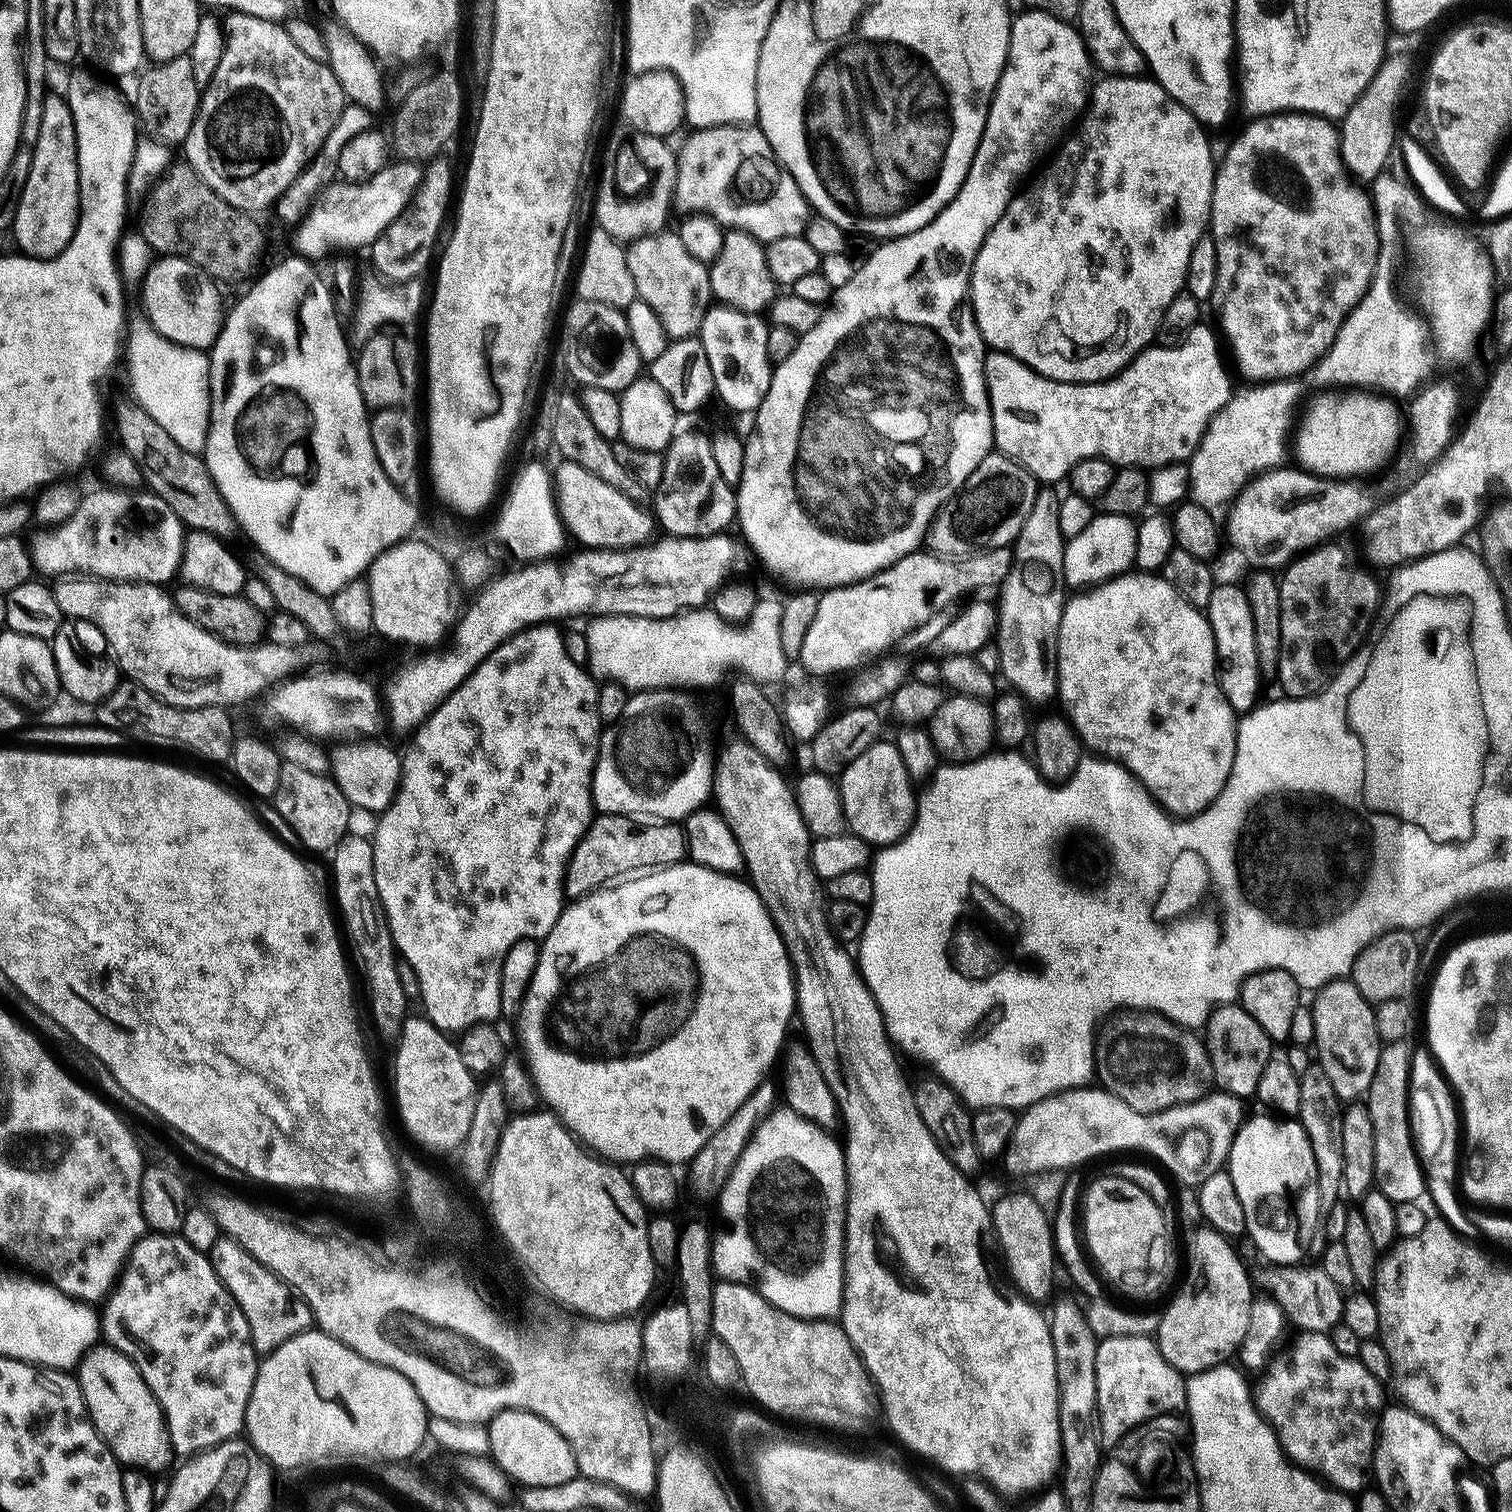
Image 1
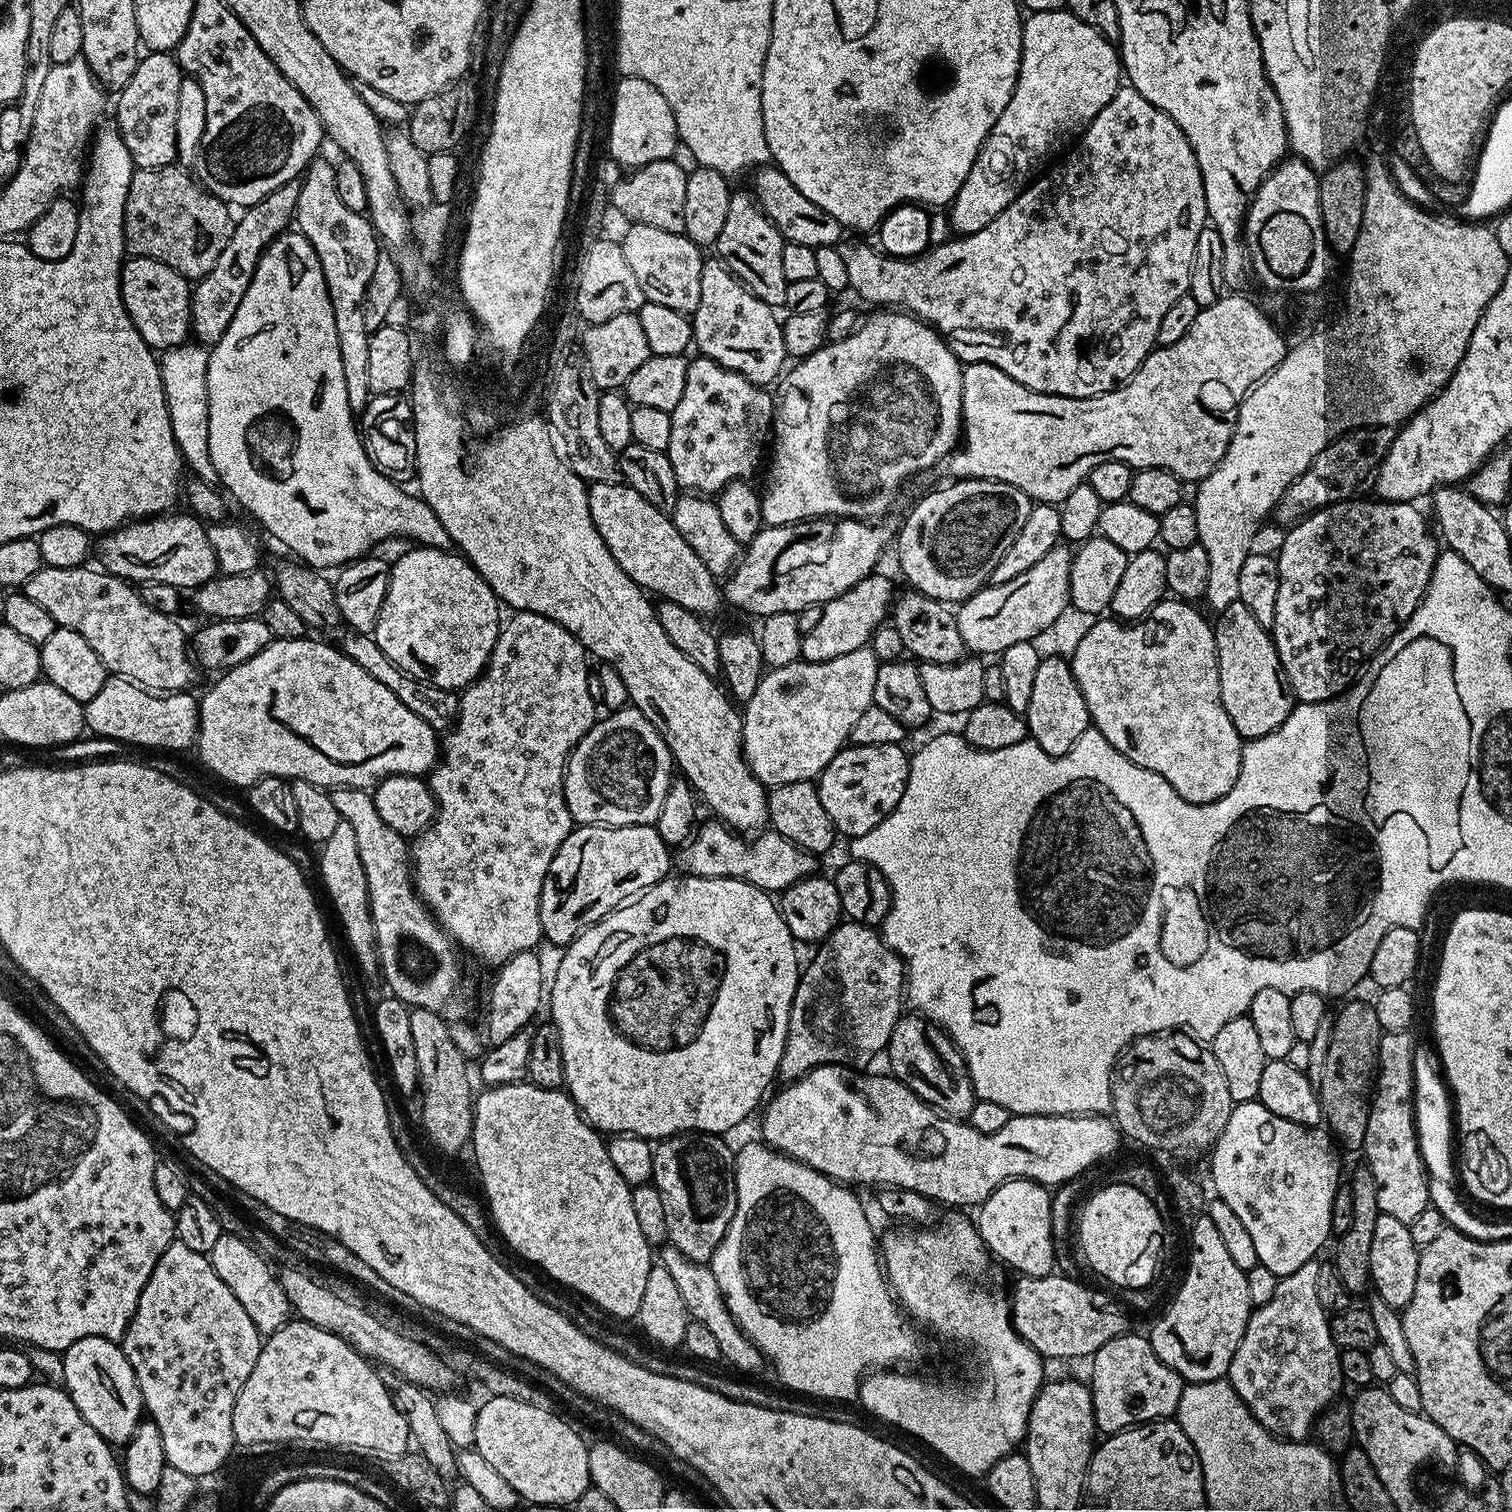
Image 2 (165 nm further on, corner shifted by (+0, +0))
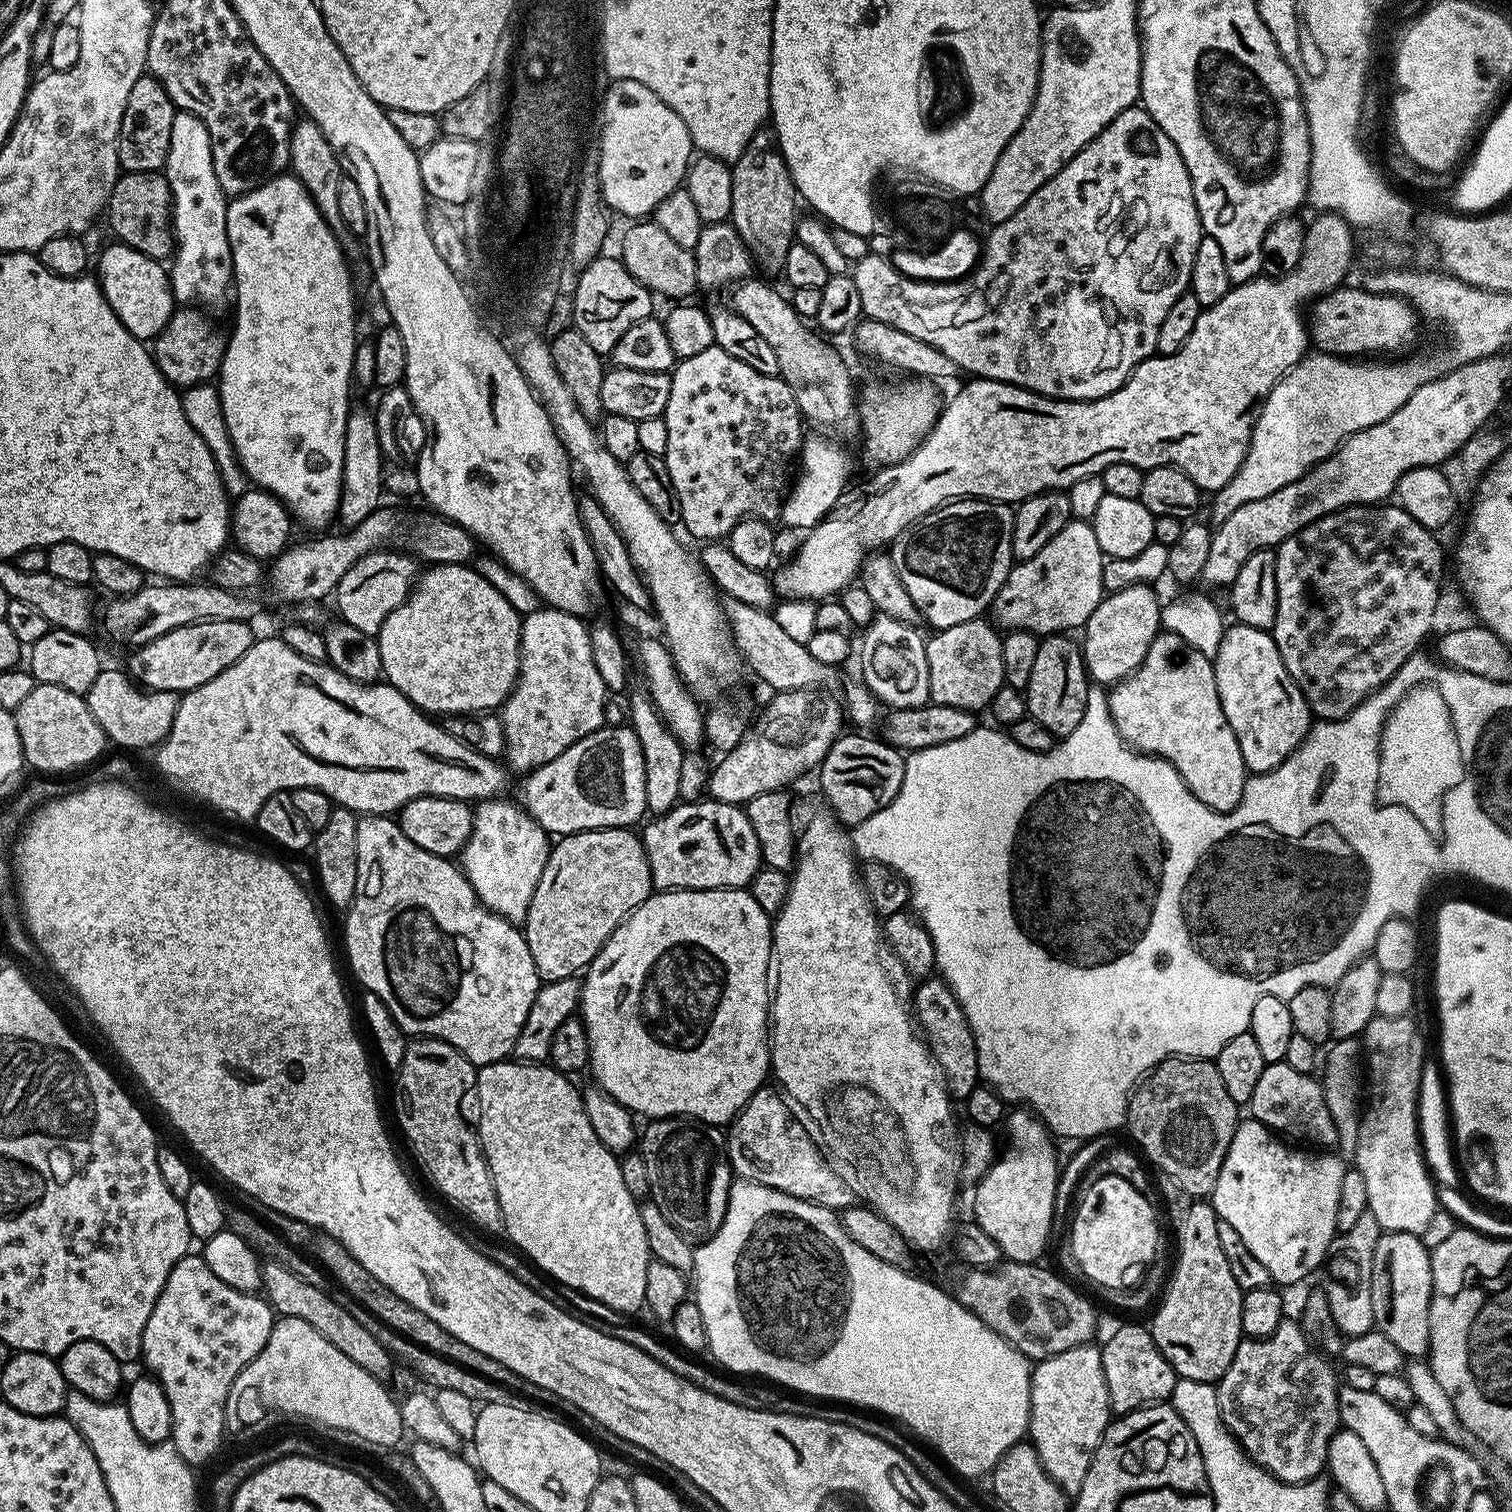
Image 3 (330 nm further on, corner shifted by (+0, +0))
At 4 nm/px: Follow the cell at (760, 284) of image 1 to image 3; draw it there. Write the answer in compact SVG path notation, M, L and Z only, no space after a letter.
M762 126L750 138L748 148L731 165L732 185L734 186L734 202L732 203L732 215L730 222L736 227L737 233L744 240L744 244L751 253L751 259L761 264L768 272L783 273L784 263L786 262L786 250L796 240L796 200L798 204L798 193L796 183L792 180L790 170L786 166L784 156L780 153L780 143L775 131L771 127Z

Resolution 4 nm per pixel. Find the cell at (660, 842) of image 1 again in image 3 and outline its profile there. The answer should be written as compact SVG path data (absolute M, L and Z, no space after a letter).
M631 827L595 828L589 832L559 837L551 845L546 870L542 870L538 890L534 890L534 898L522 925L526 946L530 946L530 958L534 958L541 981L570 978L583 973L617 926L652 895L652 875L644 842L632 831Z

